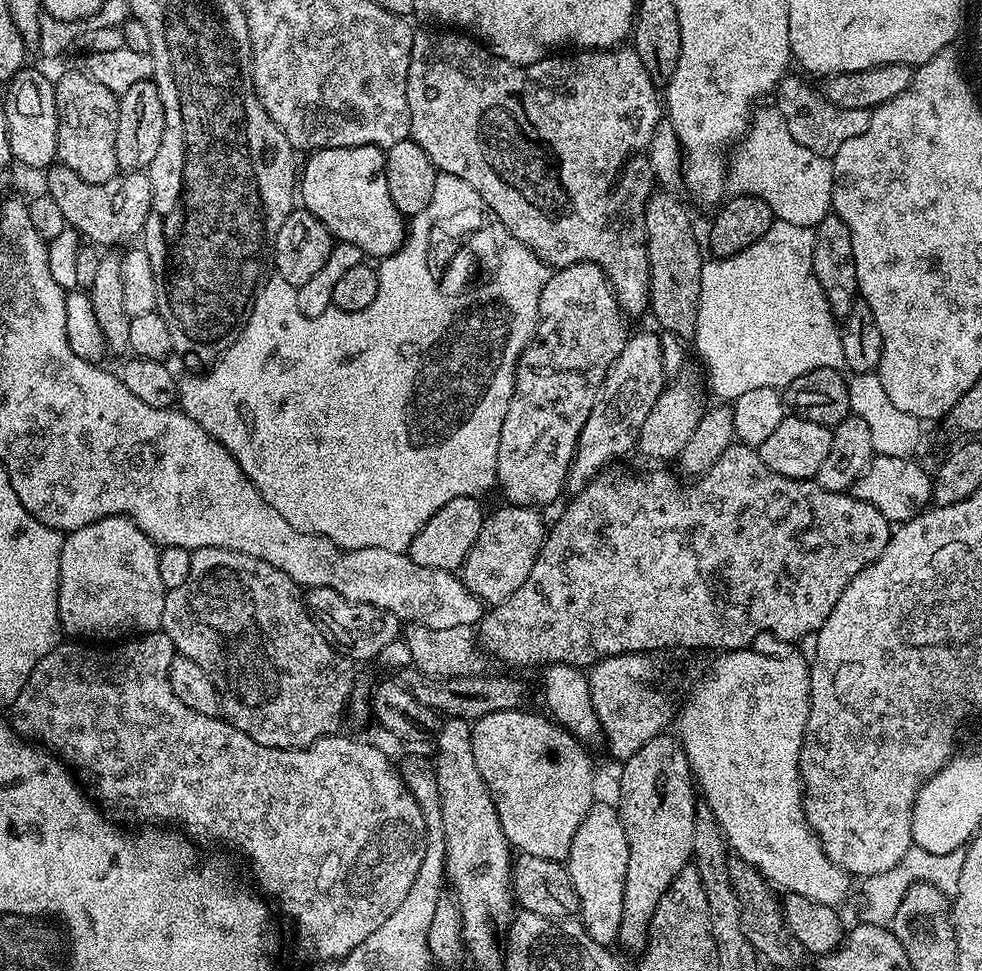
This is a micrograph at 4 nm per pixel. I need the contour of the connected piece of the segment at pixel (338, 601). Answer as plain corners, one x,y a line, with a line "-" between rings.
310,588
306,592
306,603
312,619
320,625
324,637
335,644
336,649
353,662
375,661
402,632
402,622
394,614
369,604
355,604
353,600
342,598
338,590

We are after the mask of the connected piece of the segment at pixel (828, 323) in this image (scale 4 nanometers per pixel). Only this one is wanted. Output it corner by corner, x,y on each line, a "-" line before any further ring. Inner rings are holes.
773,219
770,230
746,250
733,256
705,259
694,345
704,358
708,384
721,401
735,402
746,390
787,389
794,378
802,378
810,370
845,367
841,325
832,315
832,307
826,302
826,294
822,294
822,286
818,286
814,274
815,237
813,229

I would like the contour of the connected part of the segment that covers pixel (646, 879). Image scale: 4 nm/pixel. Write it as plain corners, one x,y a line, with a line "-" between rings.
661,734
650,738
650,742
646,742
631,758
623,761
621,768
624,769
620,772
618,811
620,824
624,827
626,834
630,858
626,866
626,888
622,902
618,944
619,947
633,948
633,953
639,954
648,945
648,923
652,920
662,894
666,894
670,882
674,882
674,878
678,878
680,871
692,860
695,808
698,796
694,791
692,768
688,765
684,747
675,735

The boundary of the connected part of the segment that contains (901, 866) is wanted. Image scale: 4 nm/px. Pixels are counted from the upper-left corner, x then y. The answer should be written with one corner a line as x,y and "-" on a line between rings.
912,845
898,865
884,870
882,874
870,875
863,879
863,904
859,919
865,924
891,927
897,914
898,903
901,902
903,894
906,894
906,890
914,884
932,885
947,896
955,895
964,861
964,849
950,851
949,854
930,854
928,850

